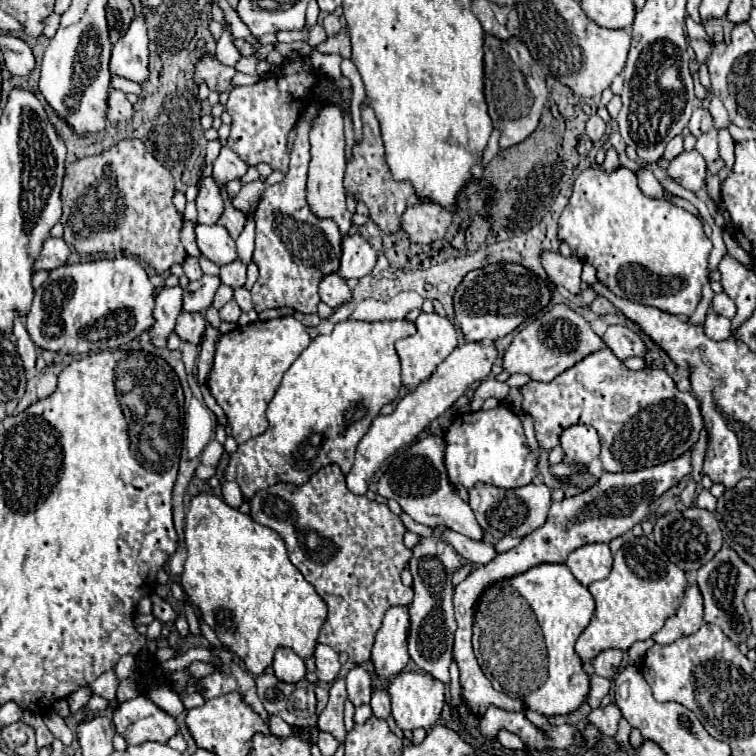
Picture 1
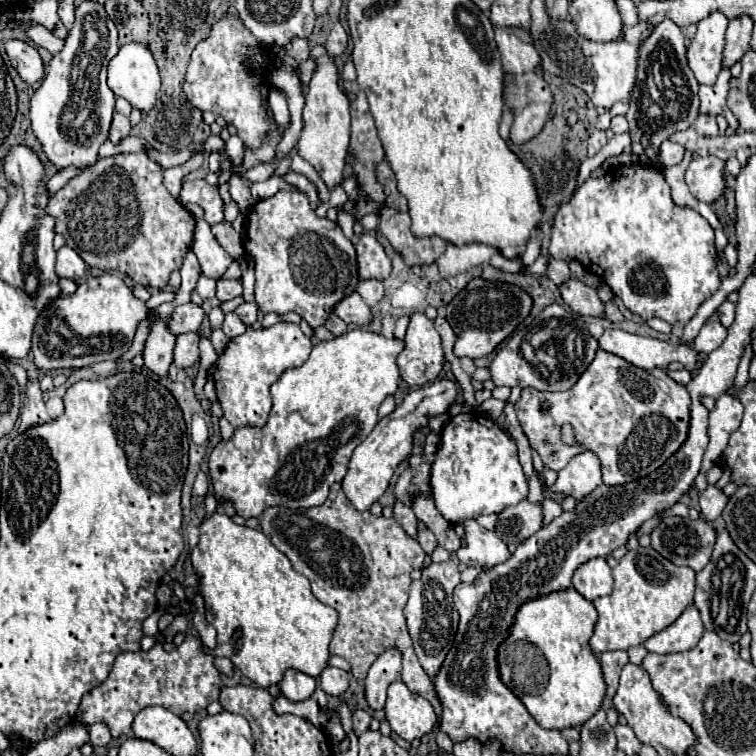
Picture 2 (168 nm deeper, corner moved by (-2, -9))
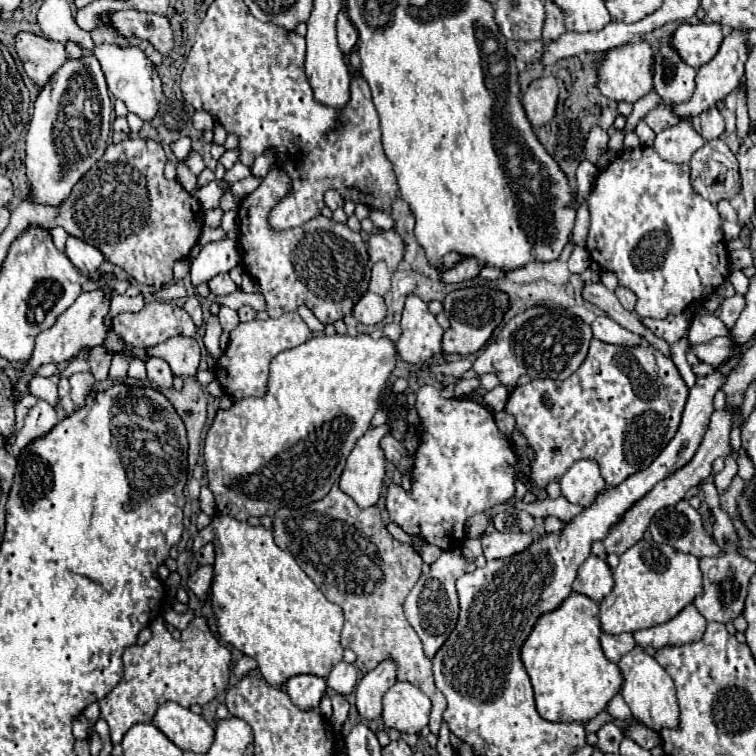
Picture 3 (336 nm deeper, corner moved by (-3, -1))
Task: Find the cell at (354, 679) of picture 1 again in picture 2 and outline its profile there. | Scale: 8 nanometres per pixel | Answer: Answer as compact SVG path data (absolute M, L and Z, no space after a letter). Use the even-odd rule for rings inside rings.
M356 711L354 713L354 733L356 733L356 737L360 737L368 727L370 727L370 721L372 721L372 717L370 717L370 713L368 711Z

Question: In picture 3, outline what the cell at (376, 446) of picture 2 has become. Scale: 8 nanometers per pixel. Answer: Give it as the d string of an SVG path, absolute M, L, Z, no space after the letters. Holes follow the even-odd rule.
M385 423L385 425L379 425L379 427L371 427L357 443L355 447L351 449L349 457L347 457L347 465L343 469L343 475L341 475L341 481L339 481L339 487L341 491L345 491L361 509L365 507L371 507L379 501L379 495L381 495L381 487L383 487L383 479L385 479L385 455L383 455L383 449L381 449L381 439L391 433L391 425Z

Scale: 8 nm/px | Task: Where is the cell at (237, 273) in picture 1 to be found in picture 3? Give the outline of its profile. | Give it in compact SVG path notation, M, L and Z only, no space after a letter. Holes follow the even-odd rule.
M225 273L225 275L217 275L209 281L209 289L215 293L215 295L229 295L237 289L237 285L233 283L233 279Z

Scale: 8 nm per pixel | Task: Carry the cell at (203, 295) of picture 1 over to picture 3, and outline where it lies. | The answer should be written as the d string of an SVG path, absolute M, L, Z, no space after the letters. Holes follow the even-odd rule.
M147 303L145 309L141 313L121 313L113 319L113 329L127 341L133 345L131 351L125 351L125 355L129 359L133 357L139 357L139 359L147 359L145 357L145 347L151 347L151 345L157 345L157 343L163 343L167 341L169 337L175 337L175 335L187 335L187 337L193 337L195 335L195 325L193 325L193 319L191 315L179 307L179 305L169 305L169 303Z

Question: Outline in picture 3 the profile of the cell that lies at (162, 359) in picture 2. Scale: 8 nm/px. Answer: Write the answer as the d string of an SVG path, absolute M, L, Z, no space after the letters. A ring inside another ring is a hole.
M149 357L147 359L147 377L157 385L157 387L171 387L171 367L167 367L167 361L161 357Z

